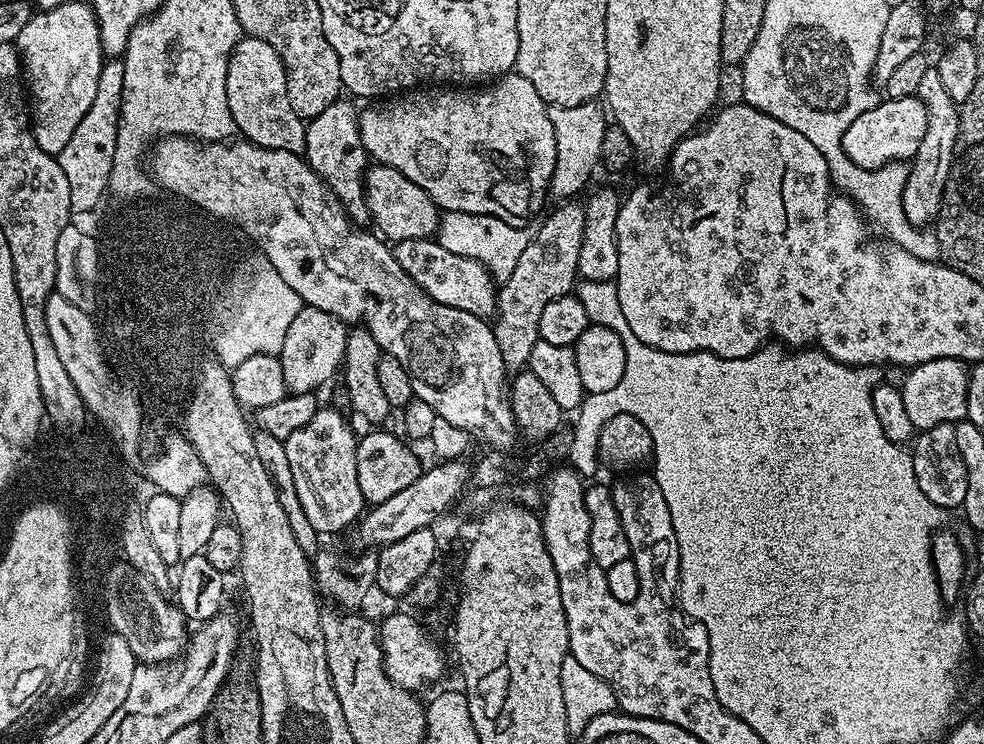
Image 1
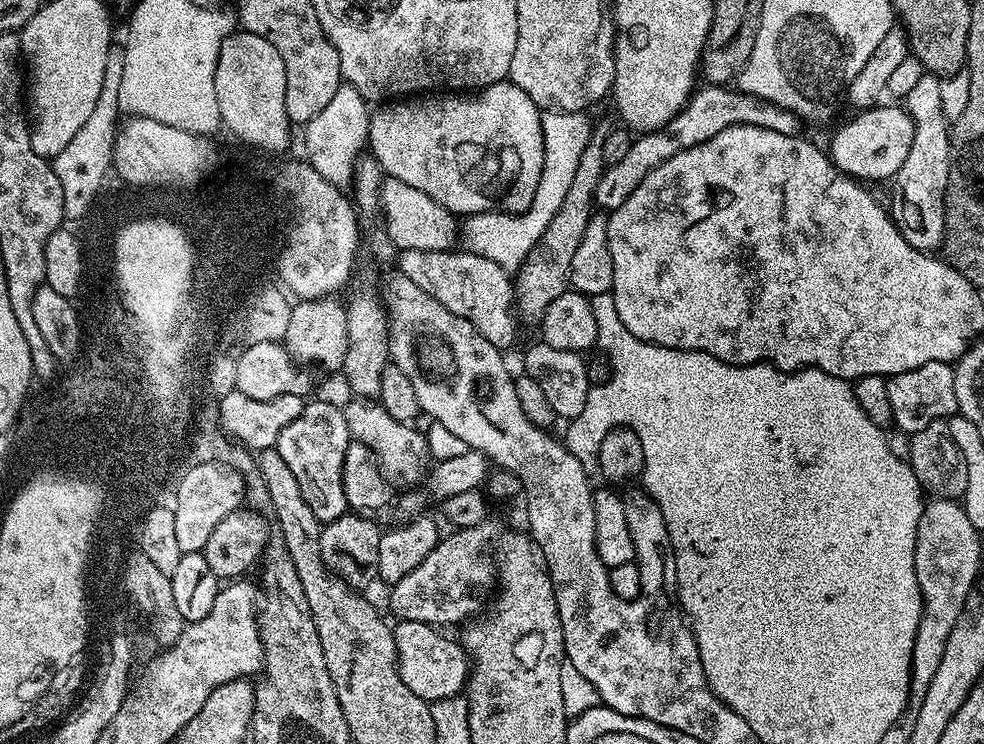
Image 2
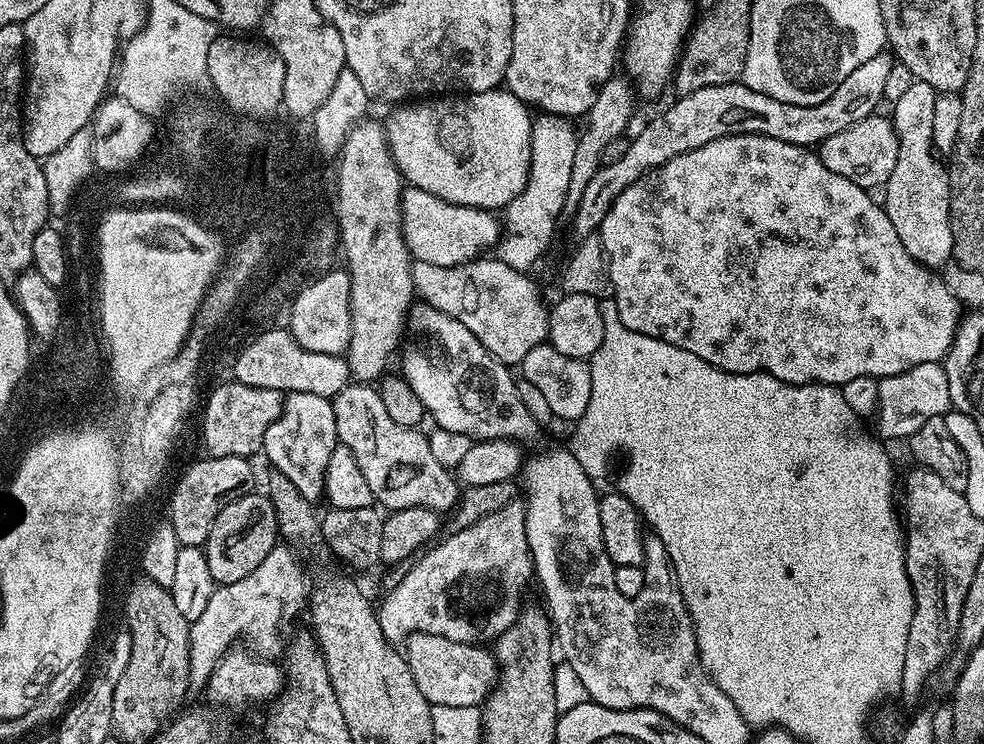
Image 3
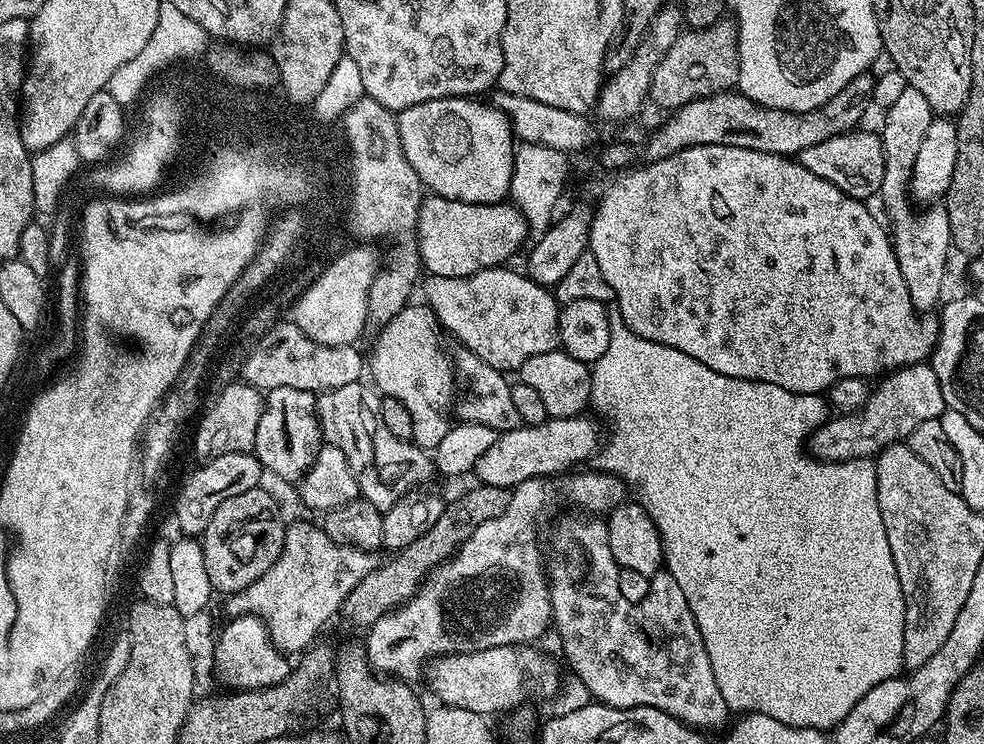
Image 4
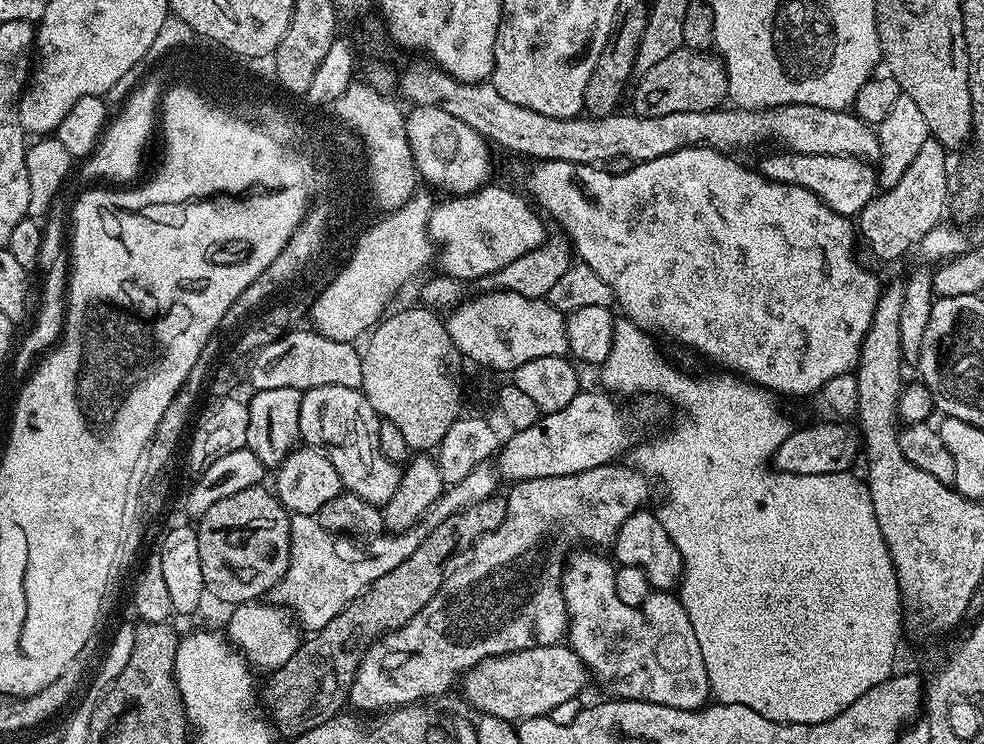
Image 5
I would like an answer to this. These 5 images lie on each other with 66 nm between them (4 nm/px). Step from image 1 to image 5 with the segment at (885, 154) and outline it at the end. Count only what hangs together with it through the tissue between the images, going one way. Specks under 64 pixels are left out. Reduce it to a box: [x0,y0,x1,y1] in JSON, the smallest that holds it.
[762,152,878,218]

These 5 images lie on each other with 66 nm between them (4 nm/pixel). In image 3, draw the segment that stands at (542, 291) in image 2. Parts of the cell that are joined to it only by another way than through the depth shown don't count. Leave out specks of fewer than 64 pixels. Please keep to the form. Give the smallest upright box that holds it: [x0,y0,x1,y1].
[564,74,638,210]

